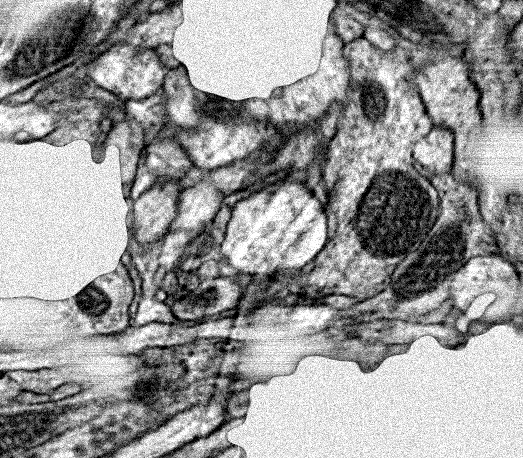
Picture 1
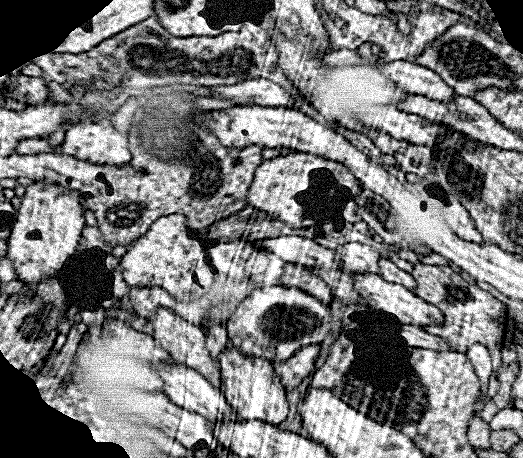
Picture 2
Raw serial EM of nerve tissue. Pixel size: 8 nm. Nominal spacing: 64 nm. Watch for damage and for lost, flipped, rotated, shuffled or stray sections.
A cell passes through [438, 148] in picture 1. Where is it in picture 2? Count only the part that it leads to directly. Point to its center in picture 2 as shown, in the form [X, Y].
[99, 142]

